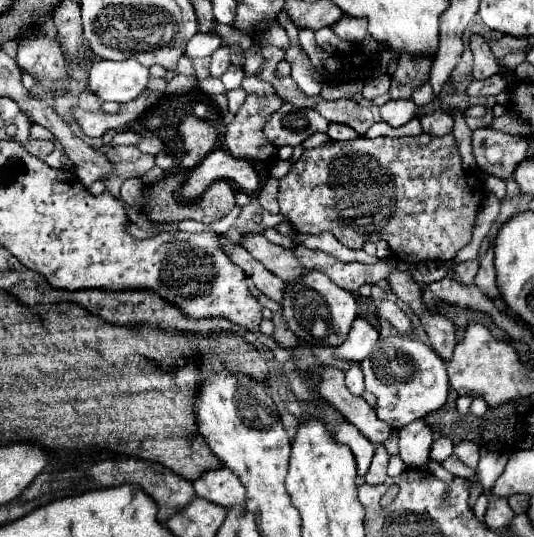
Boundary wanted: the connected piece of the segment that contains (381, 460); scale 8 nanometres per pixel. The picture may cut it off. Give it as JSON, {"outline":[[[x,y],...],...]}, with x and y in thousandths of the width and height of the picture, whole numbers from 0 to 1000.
{"outline":[[[710,827],[702,834],[702,849],[699,849],[699,860],[684,883],[684,898],[687,901],[717,901],[721,890],[725,890],[725,860],[728,860],[728,845],[721,838],[717,827]]]}

